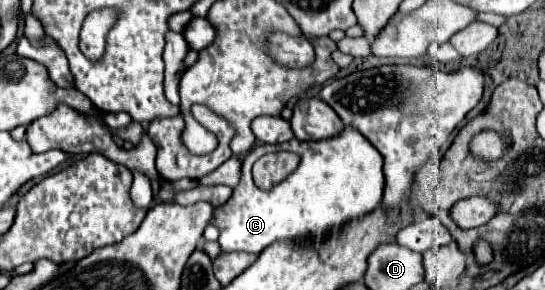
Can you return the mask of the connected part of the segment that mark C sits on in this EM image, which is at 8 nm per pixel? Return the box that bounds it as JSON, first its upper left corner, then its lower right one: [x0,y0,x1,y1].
[212,128,384,254]

